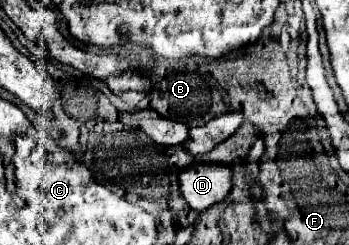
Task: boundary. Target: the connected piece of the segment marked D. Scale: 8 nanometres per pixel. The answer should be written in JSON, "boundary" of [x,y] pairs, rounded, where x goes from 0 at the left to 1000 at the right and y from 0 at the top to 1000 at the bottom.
{"boundary":[[[556,657],[516,698],[516,780],[556,861],[596,861],[665,780],[670,698],[642,665]]]}

